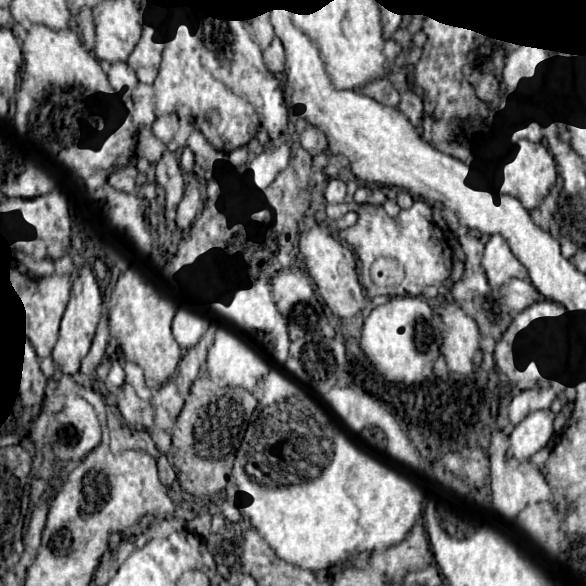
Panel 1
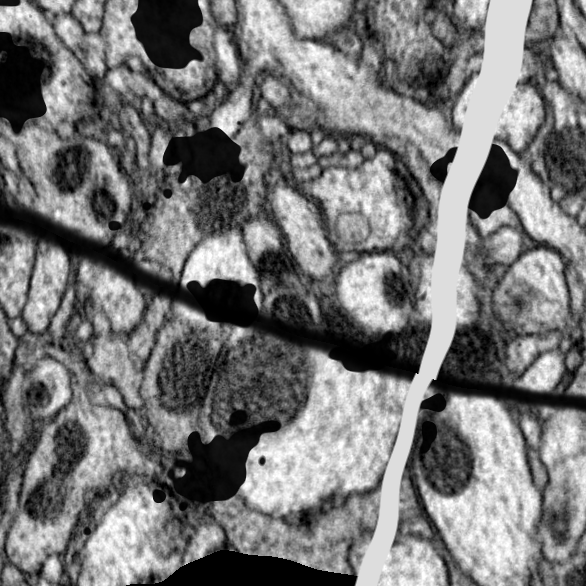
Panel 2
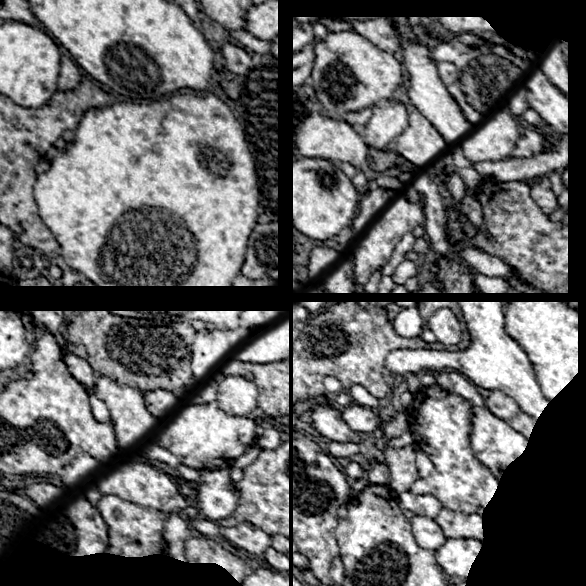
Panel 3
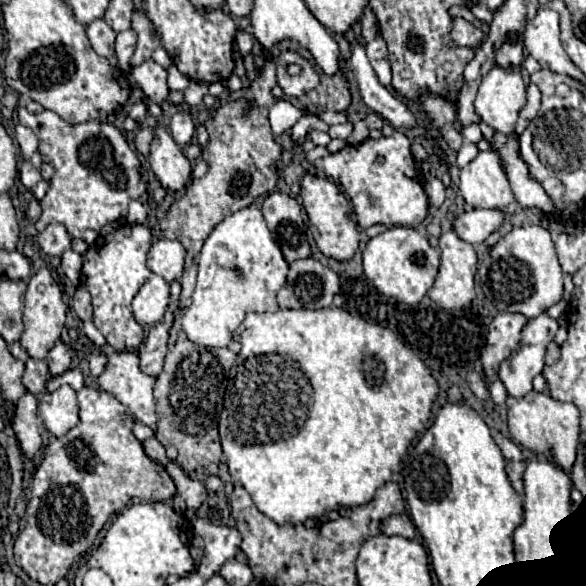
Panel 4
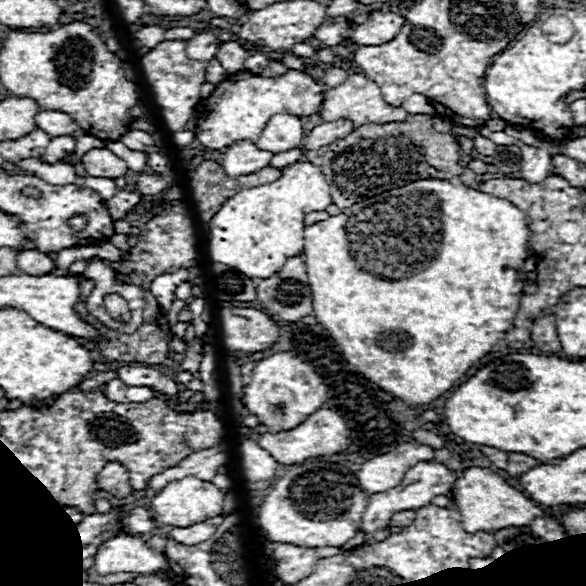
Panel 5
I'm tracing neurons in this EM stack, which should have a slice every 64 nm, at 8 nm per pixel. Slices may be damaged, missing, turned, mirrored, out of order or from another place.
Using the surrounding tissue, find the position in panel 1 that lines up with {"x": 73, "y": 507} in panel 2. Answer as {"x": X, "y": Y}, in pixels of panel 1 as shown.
{"x": 96, "y": 549}

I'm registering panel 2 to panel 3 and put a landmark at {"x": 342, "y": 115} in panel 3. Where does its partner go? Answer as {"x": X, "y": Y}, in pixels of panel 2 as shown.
{"x": 488, "y": 293}

